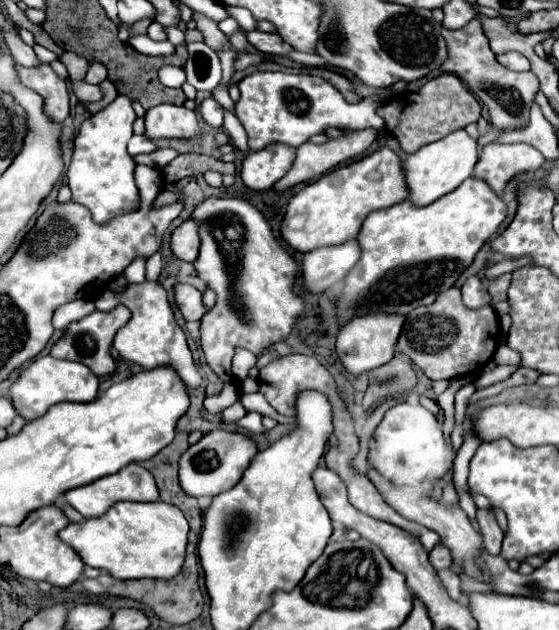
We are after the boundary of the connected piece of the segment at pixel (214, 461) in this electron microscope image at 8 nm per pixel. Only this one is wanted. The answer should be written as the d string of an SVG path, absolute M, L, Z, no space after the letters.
M211 430L197 444L189 446L187 452L181 456L179 482L183 490L195 498L217 496L233 488L241 480L245 468L251 464L255 454L257 454L257 444L249 436L227 430Z

